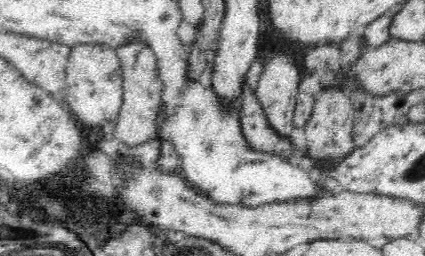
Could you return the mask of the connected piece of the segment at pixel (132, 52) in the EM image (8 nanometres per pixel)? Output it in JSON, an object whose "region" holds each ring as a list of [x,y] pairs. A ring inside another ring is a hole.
{"region":[[[139,39],[125,41],[116,48],[122,70],[122,97],[120,113],[116,118],[114,137],[129,147],[142,145],[150,140],[157,140],[156,119],[161,111],[163,83],[157,72],[157,57],[147,43]]]}

